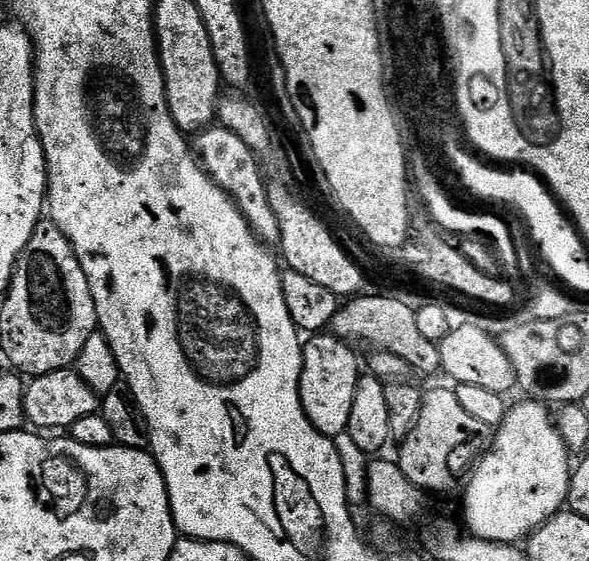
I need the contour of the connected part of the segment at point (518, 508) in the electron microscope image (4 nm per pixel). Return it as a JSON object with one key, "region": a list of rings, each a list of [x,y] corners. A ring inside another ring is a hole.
{"region":[[[536,400],[524,401],[506,409],[491,447],[476,459],[464,483],[464,523],[470,533],[492,542],[517,544],[528,539],[544,522],[562,513],[569,501],[571,452],[559,436],[550,407]]]}

